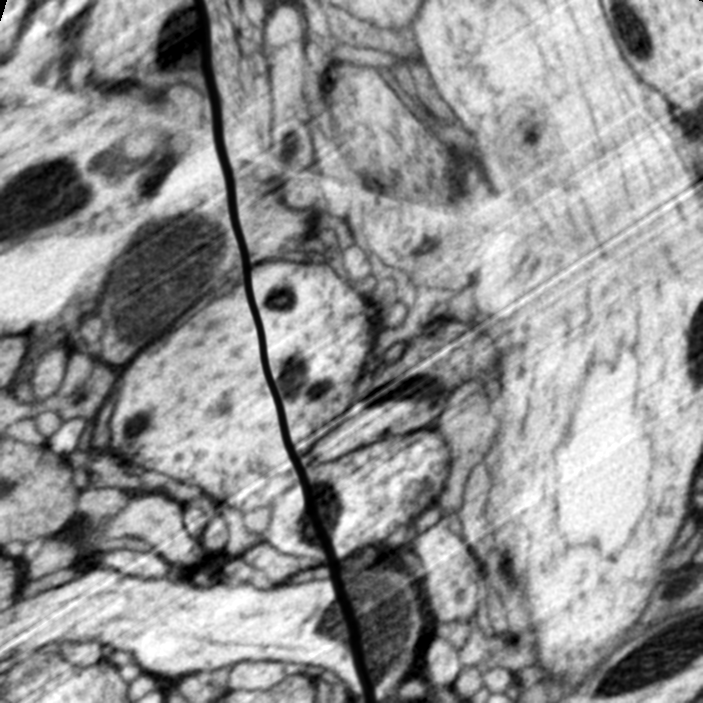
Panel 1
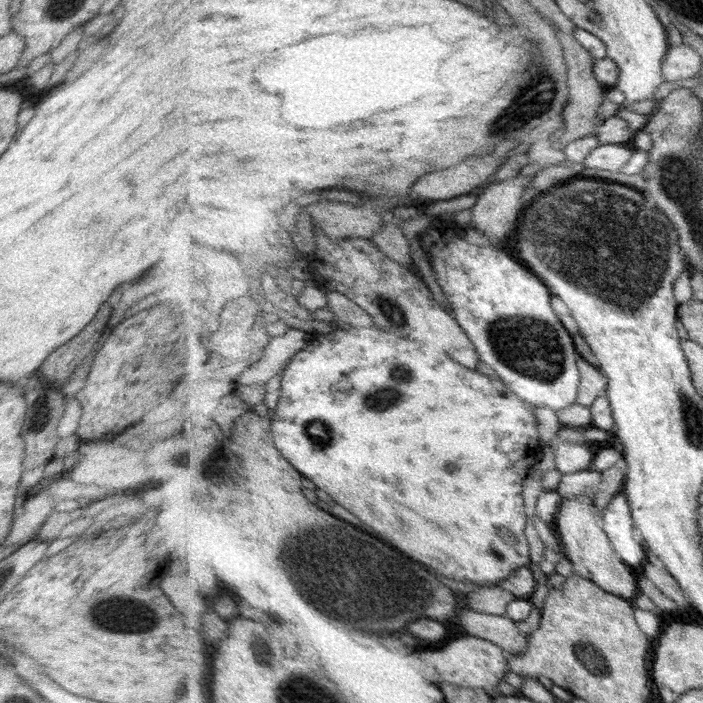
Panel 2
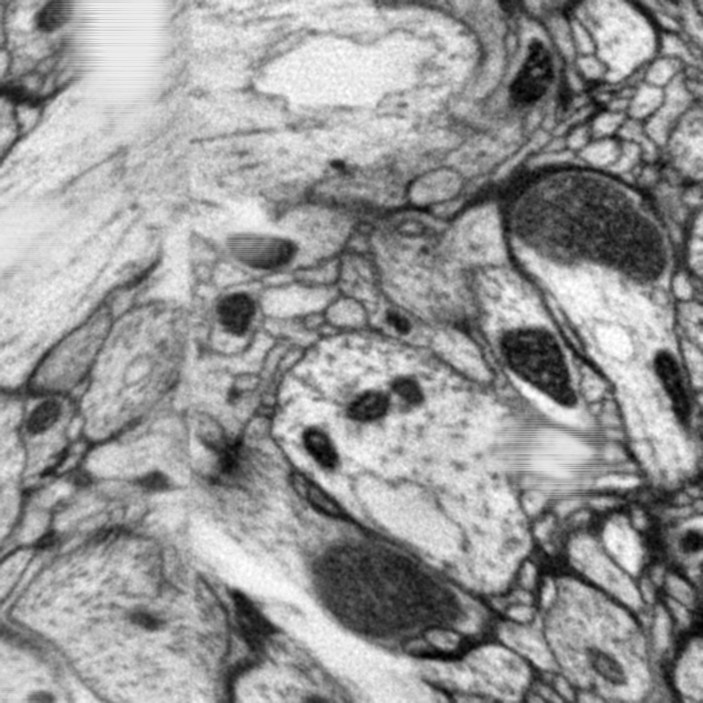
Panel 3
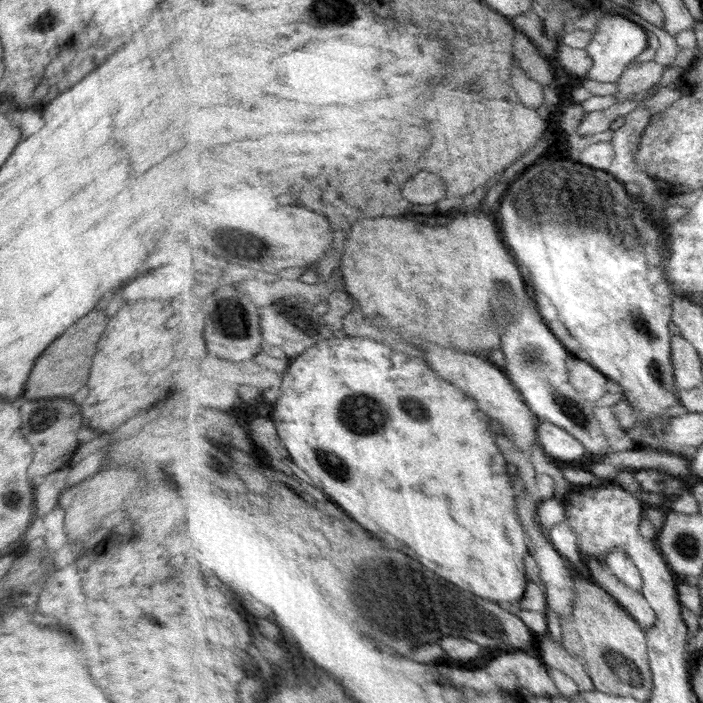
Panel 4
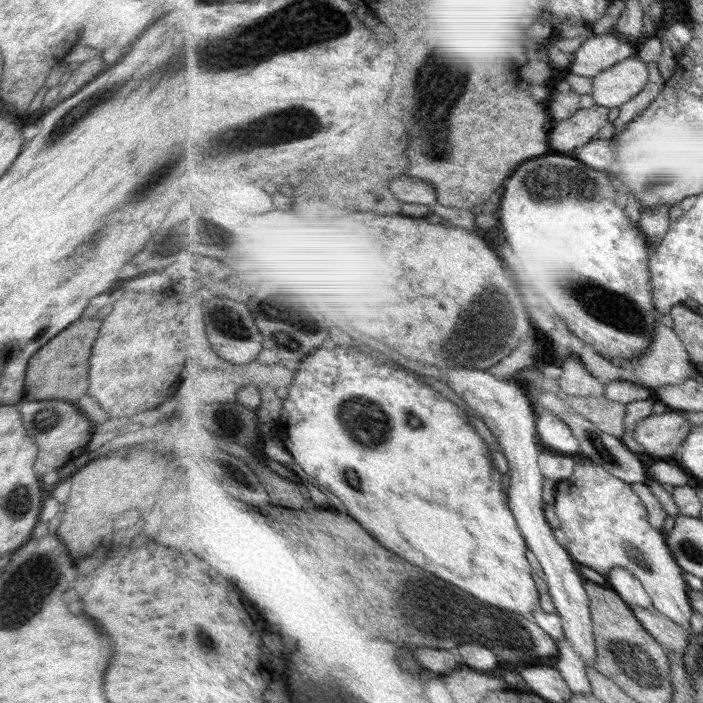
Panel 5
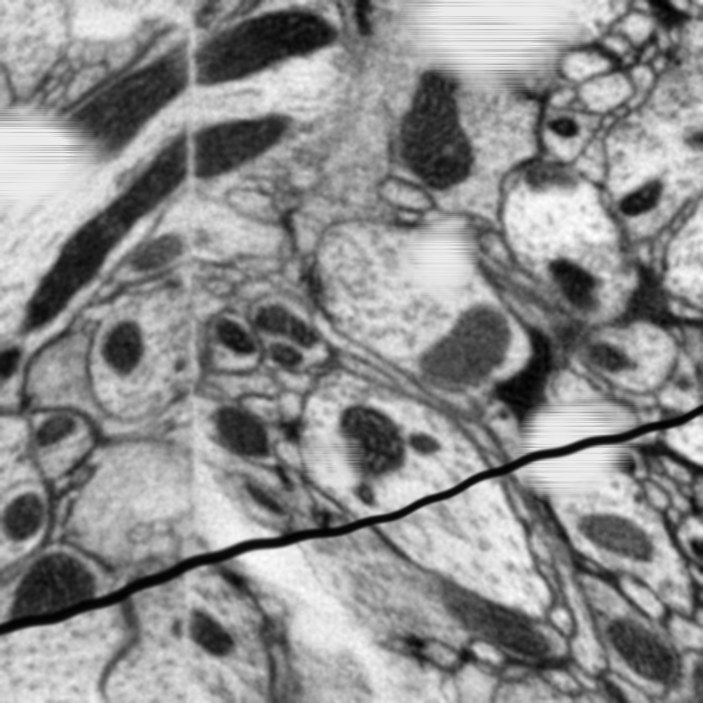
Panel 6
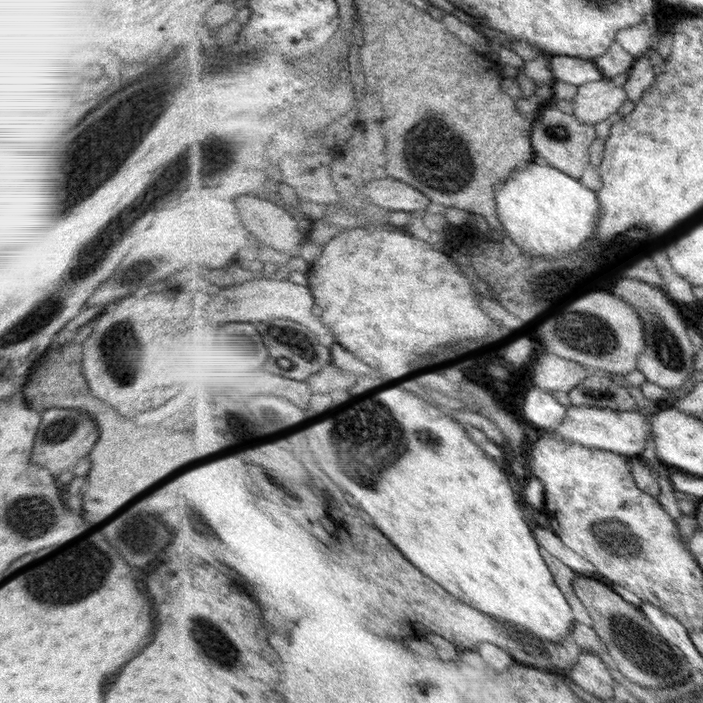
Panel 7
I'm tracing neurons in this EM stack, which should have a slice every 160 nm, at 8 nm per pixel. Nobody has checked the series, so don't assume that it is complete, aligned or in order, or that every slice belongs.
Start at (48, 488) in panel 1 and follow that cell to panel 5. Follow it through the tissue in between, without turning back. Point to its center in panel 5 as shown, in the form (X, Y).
(626, 653)

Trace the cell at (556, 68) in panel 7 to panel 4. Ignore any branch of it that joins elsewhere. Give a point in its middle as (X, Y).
(618, 41)

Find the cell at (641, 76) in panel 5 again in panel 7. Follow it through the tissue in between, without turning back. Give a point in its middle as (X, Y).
(597, 101)

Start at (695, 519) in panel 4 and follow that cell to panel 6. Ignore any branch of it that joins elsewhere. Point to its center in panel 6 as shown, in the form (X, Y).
(697, 540)

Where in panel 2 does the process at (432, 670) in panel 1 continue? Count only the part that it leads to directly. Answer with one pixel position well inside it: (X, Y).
(608, 157)

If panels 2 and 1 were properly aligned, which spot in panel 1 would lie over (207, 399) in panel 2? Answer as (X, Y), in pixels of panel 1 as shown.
(336, 202)

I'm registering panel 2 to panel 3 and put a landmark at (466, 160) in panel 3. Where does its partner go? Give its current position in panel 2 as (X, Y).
(466, 160)

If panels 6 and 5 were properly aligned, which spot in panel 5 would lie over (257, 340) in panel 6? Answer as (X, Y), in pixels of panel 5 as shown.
(255, 333)

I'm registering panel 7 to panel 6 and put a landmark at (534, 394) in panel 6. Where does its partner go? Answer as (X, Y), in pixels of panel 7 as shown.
(524, 373)

